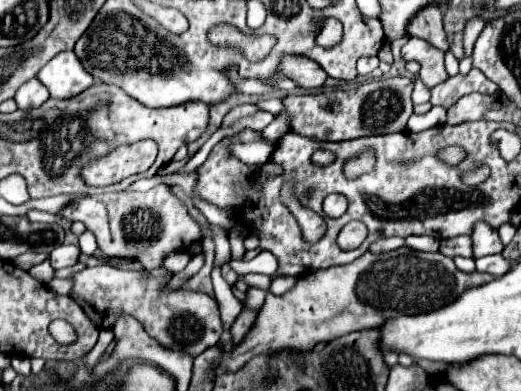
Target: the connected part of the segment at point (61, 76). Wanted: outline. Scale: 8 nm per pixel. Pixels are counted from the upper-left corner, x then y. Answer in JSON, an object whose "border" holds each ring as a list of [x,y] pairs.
{"border":[[[59,52],[37,74],[53,98],[71,98],[93,84],[93,76],[73,52]]]}

